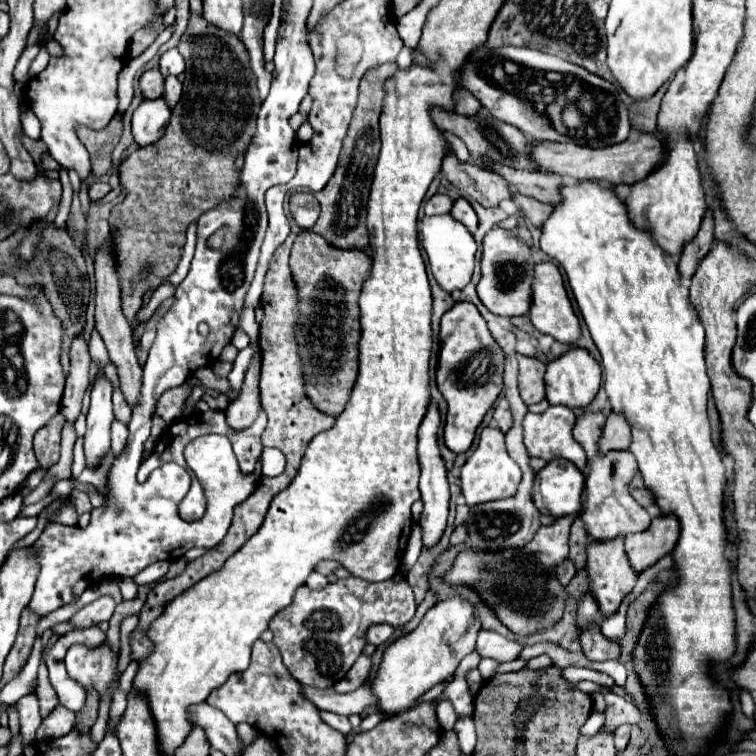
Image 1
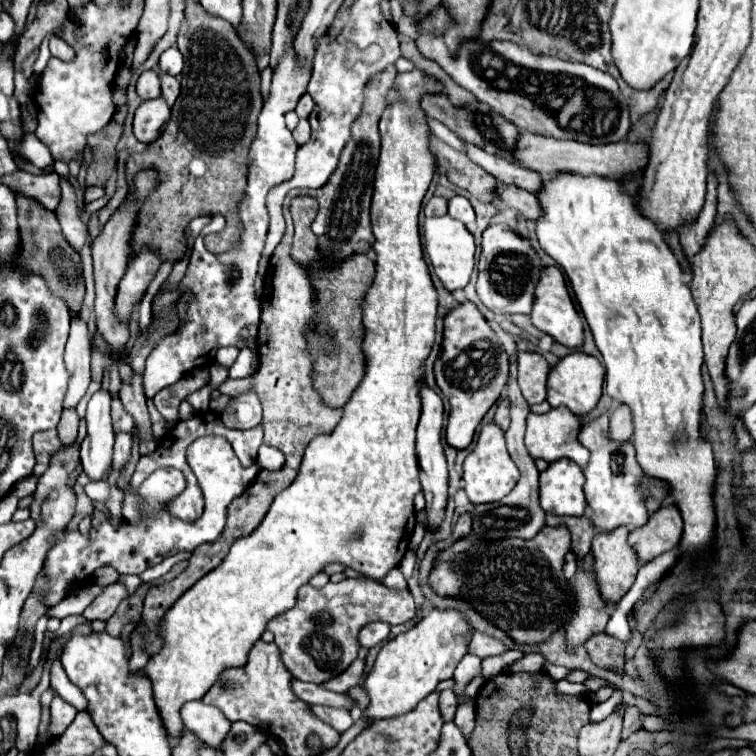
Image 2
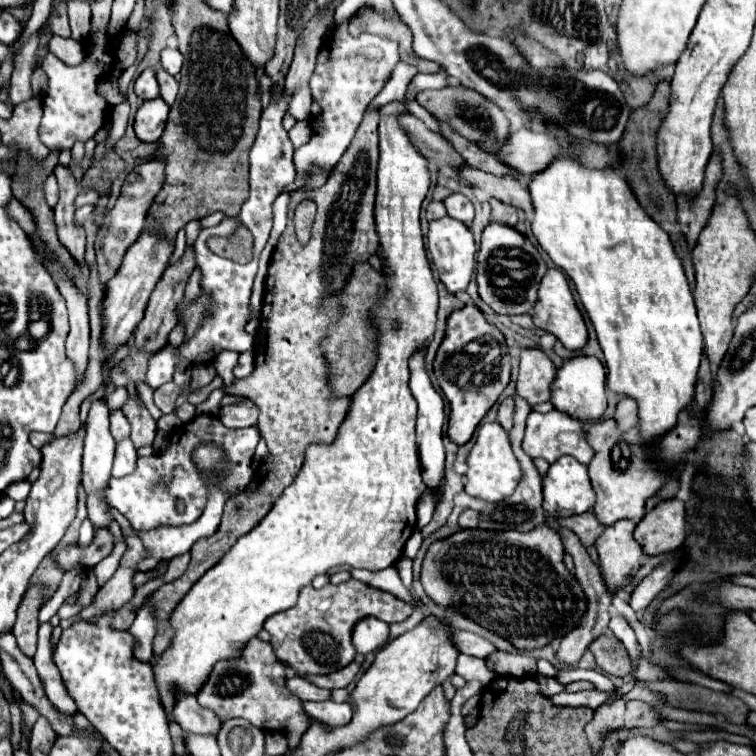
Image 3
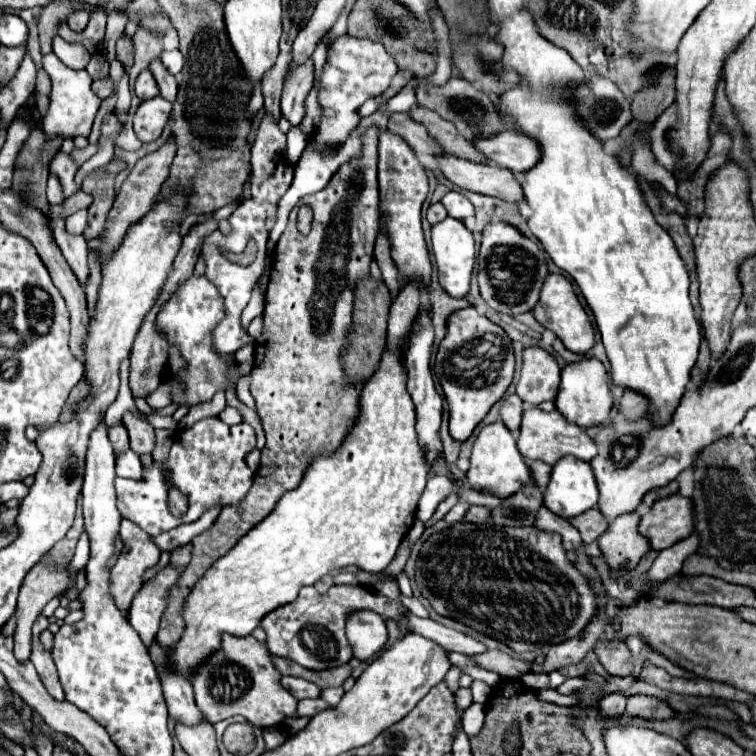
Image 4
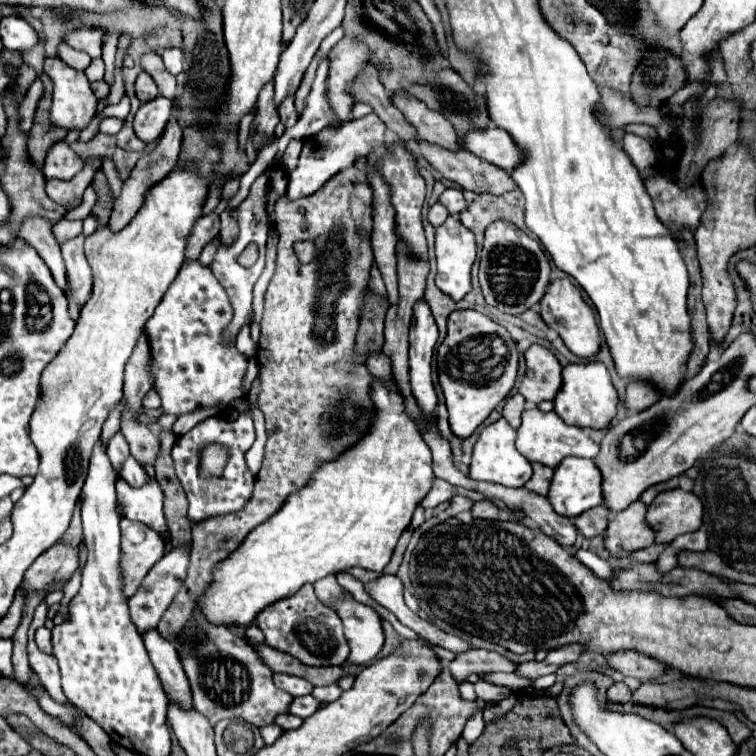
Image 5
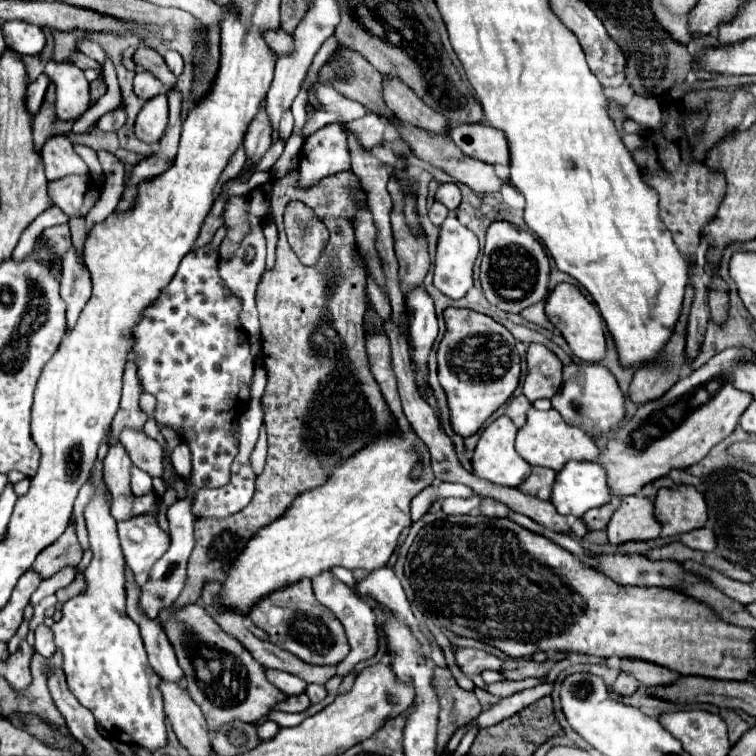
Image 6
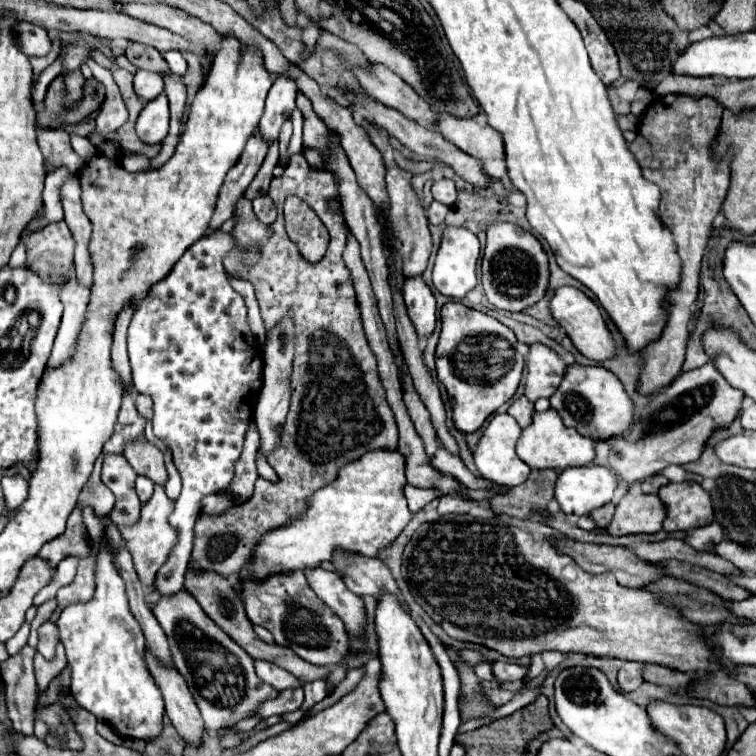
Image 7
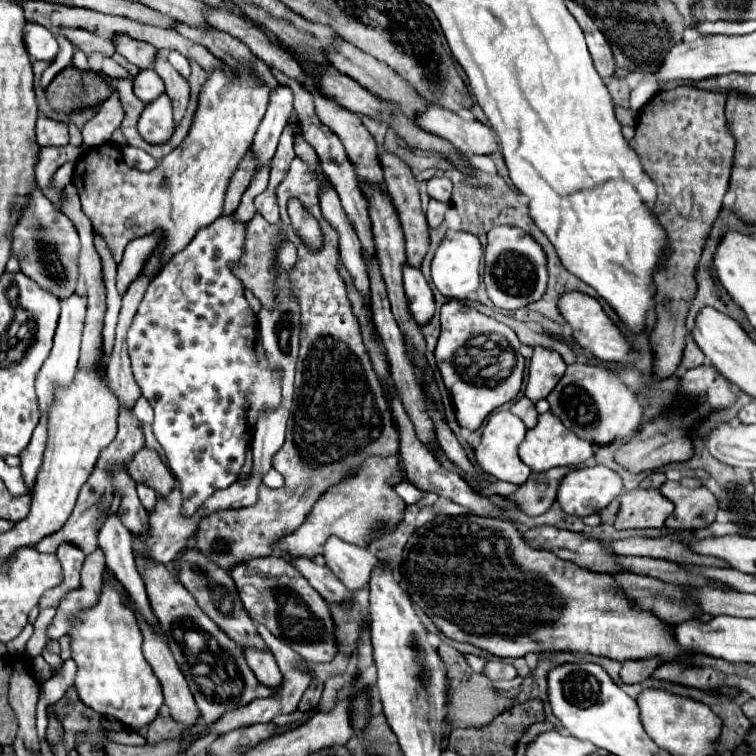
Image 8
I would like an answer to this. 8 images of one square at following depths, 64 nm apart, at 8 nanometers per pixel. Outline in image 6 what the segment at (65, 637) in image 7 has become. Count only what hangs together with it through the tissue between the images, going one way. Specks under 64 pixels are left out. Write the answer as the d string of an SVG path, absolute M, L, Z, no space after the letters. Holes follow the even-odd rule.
M96 460L92 470L98 494L84 510L90 546L94 552L86 568L86 592L68 600L62 608L62 620L52 626L56 646L64 656L64 674L70 692L88 708L96 722L108 734L126 744L138 744L156 750L166 744L166 722L162 692L158 688L160 676L152 670L146 658L140 628L126 614L124 592L124 556L116 534L116 522L102 496L106 488L102 482L102 462Z

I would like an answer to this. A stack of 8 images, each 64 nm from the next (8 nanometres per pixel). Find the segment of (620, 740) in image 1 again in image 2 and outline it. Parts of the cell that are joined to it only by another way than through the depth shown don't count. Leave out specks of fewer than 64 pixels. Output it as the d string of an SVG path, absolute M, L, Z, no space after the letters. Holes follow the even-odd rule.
M626 706L626 714L624 714L624 730L622 730L622 738L628 738L632 732L642 728L642 718L644 714L636 708L636 706Z

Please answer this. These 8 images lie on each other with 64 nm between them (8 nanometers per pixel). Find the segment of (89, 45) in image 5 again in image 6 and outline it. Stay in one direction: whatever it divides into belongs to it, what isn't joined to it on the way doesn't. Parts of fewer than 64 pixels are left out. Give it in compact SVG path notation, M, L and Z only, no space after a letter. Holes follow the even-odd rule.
M82 40L80 44L78 44L78 48L86 54L86 56L90 56L92 60L96 60L98 64L104 64L104 60L106 60L106 54L104 54L104 50L96 44L96 42L90 42L90 40Z

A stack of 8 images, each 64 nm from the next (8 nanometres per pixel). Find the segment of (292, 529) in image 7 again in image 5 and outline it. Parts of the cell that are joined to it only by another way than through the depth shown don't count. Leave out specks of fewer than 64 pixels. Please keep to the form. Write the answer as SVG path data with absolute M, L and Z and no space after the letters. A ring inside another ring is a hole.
M374 382L372 400L378 412L370 432L338 460L320 466L308 486L288 496L280 512L276 512L264 524L256 526L248 534L246 542L240 544L240 550L216 566L216 576L198 604L208 622L246 628L254 622L262 608L280 598L286 598L288 594L294 594L304 586L304 582L316 582L328 574L336 574L352 566L382 572L390 562L402 530L410 526L414 506L432 488L432 454L428 444L422 440L418 426L404 412L404 402L396 386L386 388Z

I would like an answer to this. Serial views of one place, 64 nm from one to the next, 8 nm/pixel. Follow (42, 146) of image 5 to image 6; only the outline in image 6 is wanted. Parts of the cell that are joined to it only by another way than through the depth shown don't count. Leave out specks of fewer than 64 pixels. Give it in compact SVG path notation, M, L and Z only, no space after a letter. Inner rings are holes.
M50 84L46 90L42 108L34 116L32 132L34 132L36 150L42 148L46 138L56 136L56 134L66 134L70 128L72 128L72 122L62 122L60 118L56 118L56 88L54 88L54 84Z

